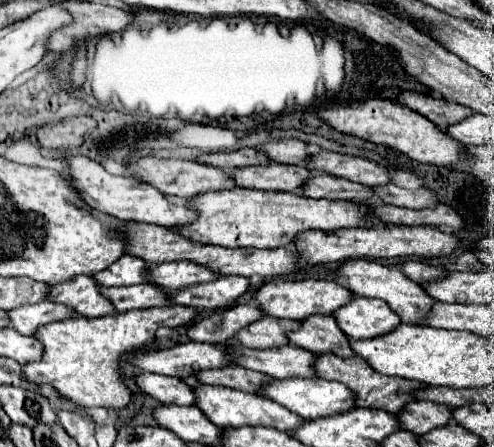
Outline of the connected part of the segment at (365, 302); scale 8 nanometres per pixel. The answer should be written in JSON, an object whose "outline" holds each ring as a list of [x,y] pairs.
{"outline":[[[356,296],[350,304],[334,312],[334,318],[338,320],[340,328],[348,334],[348,338],[354,340],[384,336],[398,328],[398,324],[402,322],[400,316],[384,300],[362,296]]]}

